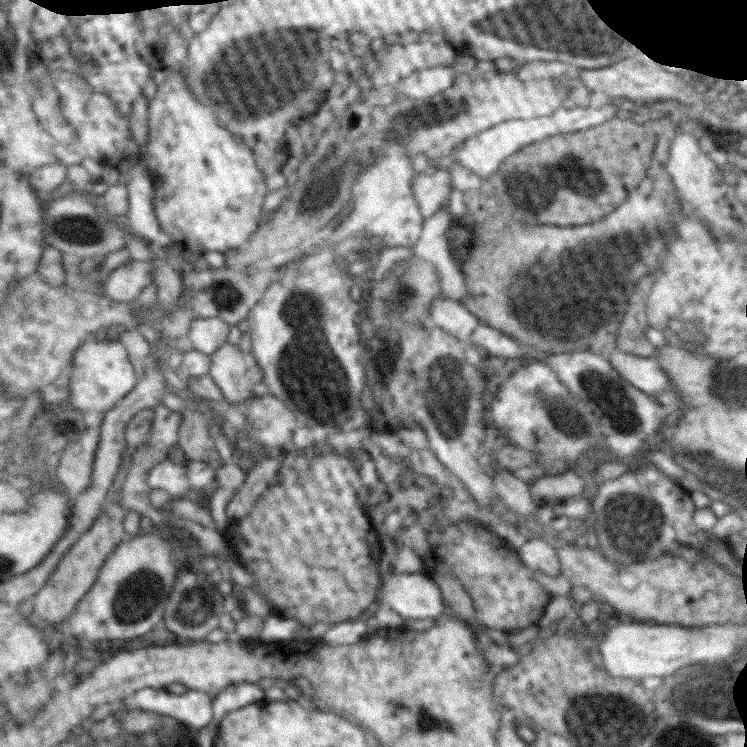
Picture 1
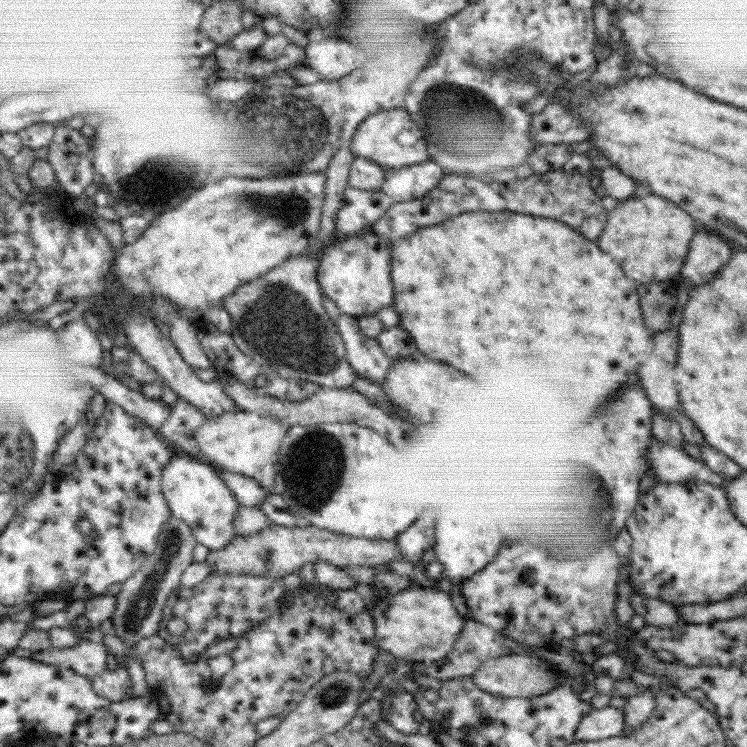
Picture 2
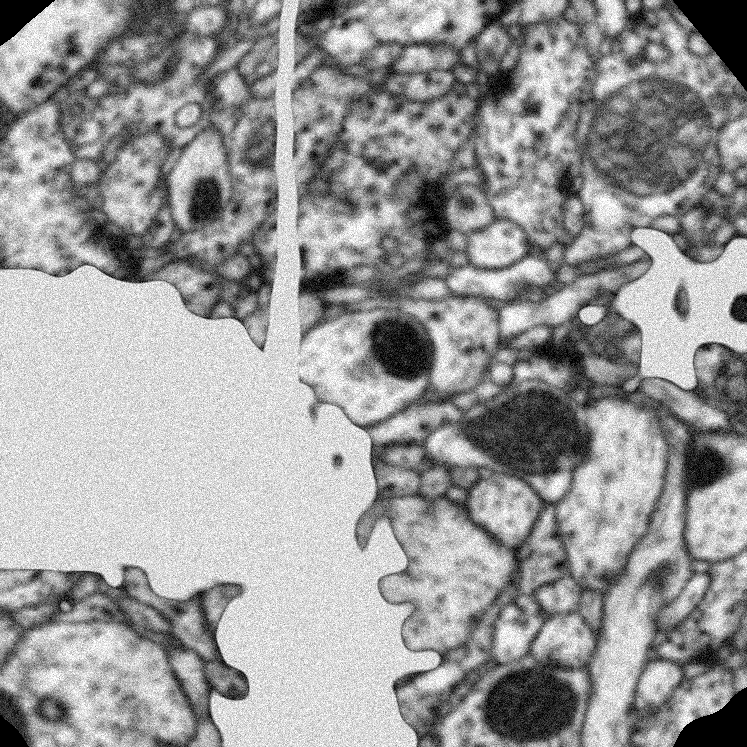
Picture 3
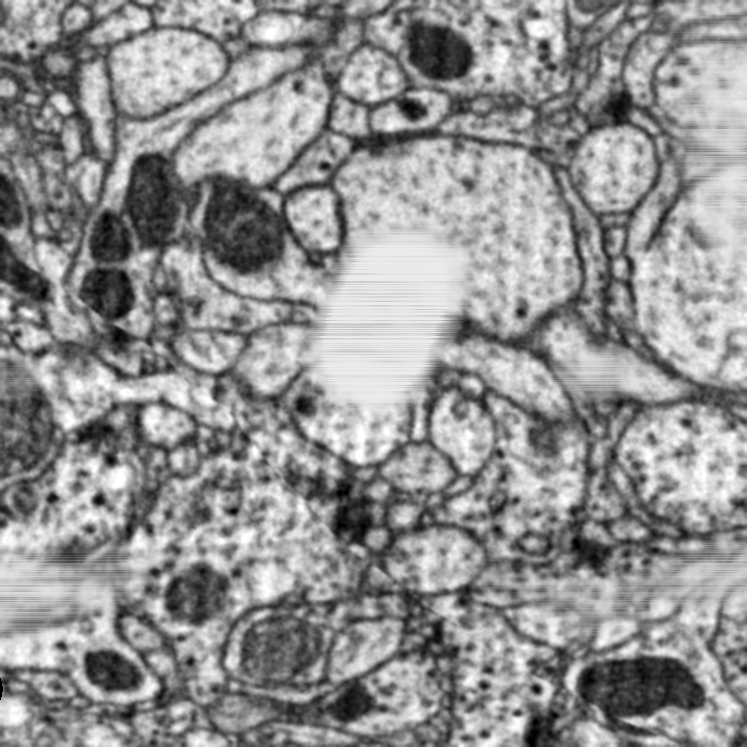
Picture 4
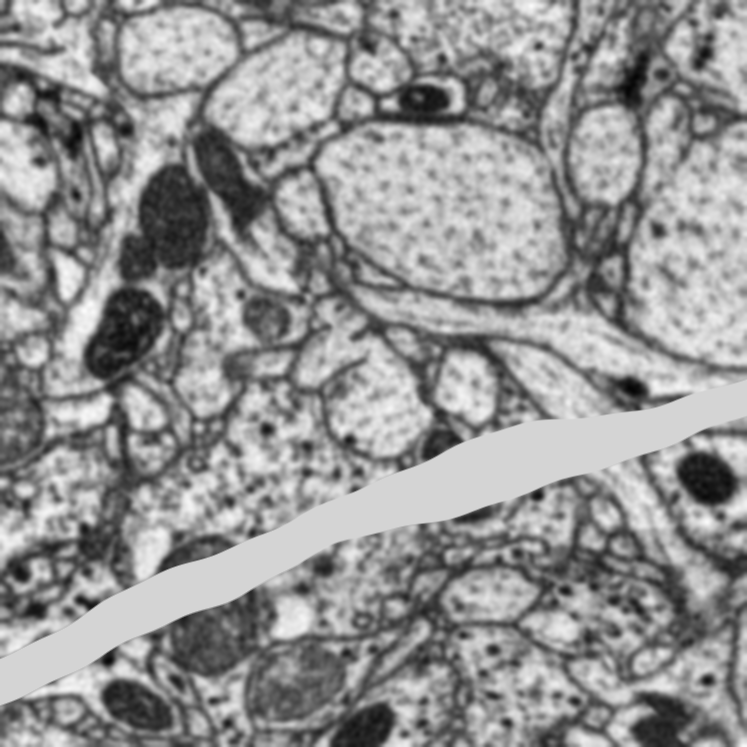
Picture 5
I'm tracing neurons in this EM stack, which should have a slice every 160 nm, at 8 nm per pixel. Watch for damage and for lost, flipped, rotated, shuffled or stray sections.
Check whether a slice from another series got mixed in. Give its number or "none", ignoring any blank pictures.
1

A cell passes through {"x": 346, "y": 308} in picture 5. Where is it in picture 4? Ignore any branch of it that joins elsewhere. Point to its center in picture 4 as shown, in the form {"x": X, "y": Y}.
{"x": 266, "y": 366}

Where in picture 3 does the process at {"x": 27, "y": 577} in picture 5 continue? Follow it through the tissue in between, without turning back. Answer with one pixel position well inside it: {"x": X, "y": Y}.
{"x": 492, "y": 41}

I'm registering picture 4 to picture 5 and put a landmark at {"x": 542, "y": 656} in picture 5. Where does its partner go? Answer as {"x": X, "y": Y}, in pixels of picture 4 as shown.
{"x": 508, "y": 623}

